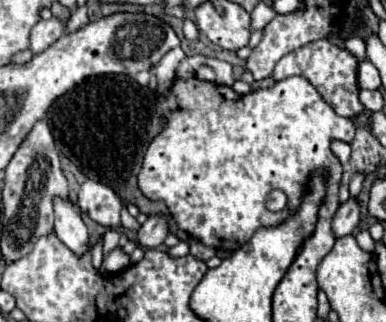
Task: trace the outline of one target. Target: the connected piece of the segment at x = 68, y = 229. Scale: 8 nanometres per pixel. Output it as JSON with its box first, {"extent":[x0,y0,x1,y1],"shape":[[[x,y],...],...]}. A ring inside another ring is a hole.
{"extent":[54,200,92,256],"shape":[[[54,200],[54,212],[56,212],[56,222],[54,222],[54,232],[60,238],[62,244],[66,244],[74,254],[82,256],[86,254],[92,244],[90,244],[90,234],[86,224],[82,222],[78,210],[70,200]]]}

